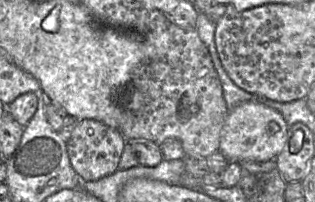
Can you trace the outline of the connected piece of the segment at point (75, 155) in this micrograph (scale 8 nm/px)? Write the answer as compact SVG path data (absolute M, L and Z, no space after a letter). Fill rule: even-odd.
M77 120L67 143L70 164L82 182L95 181L114 173L125 145L125 138L119 130L94 120Z

